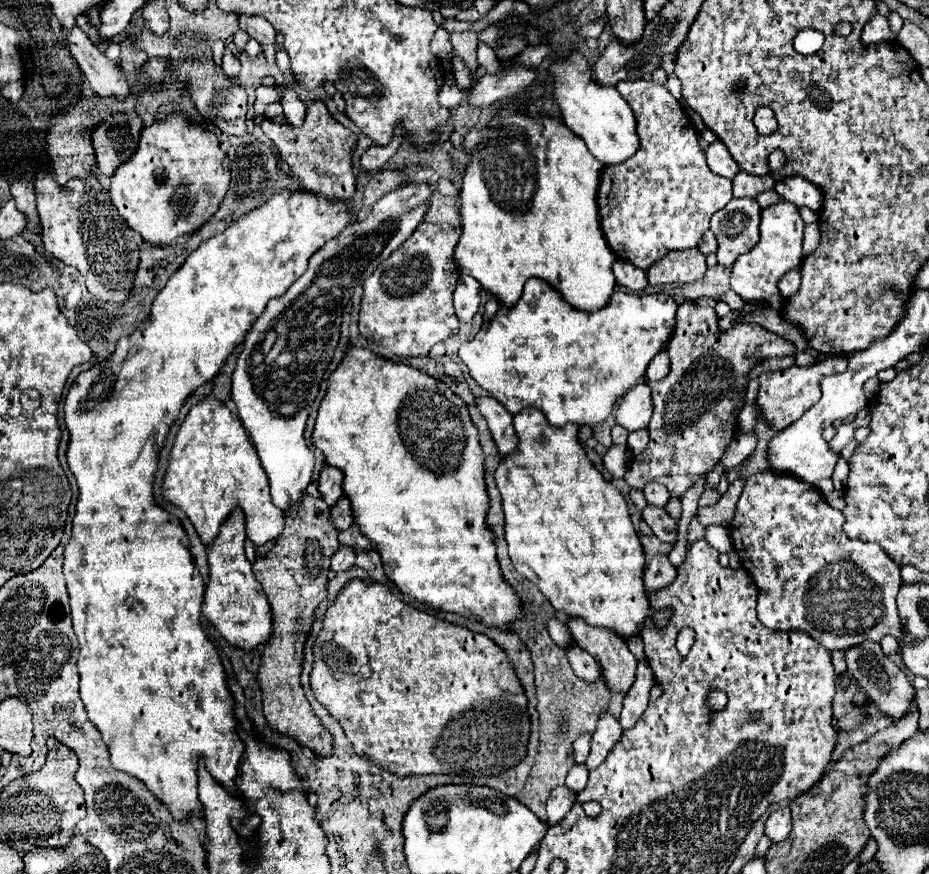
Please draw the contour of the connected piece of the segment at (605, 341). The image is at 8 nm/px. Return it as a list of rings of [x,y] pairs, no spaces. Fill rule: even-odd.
[[[528,279],[524,293],[512,307],[502,307],[492,319],[488,319],[476,337],[464,343],[458,351],[472,379],[498,399],[512,415],[526,407],[540,409],[550,425],[564,427],[566,423],[576,425],[598,425],[614,409],[616,401],[632,389],[640,379],[646,377],[648,363],[668,347],[672,331],[676,329],[678,303],[668,293],[638,295],[614,289],[608,305],[594,313],[574,309],[566,299],[542,279]]]

